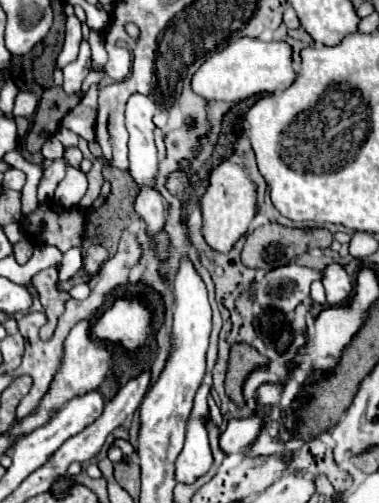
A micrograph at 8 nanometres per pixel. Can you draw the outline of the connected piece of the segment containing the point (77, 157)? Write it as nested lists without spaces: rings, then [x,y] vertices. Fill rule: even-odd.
[[[70,146],[70,148],[66,148],[66,152],[64,152],[64,158],[66,158],[66,162],[68,162],[70,166],[74,166],[74,168],[78,168],[78,170],[80,170],[82,152],[78,150],[78,146]]]

